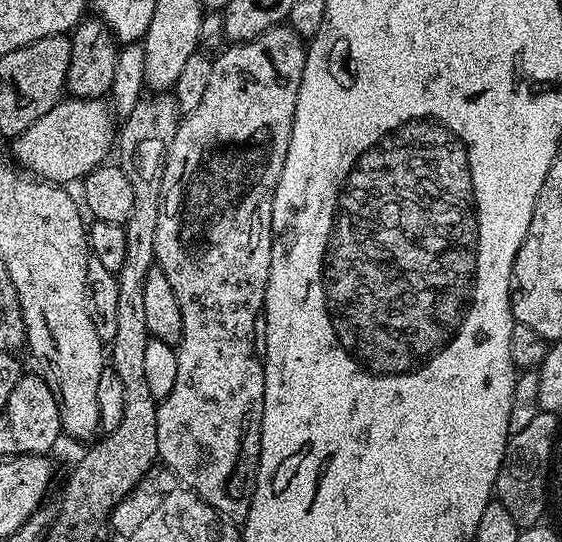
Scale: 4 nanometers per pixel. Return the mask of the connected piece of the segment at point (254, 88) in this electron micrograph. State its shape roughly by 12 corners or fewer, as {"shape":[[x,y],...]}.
{"shape":[[307,46],[215,58],[163,173],[183,313],[157,448],[247,517],[257,319]]}

